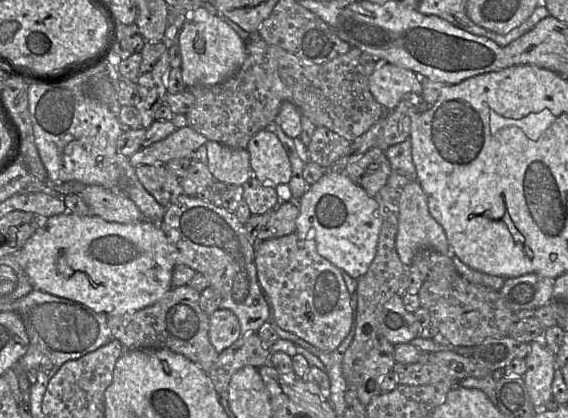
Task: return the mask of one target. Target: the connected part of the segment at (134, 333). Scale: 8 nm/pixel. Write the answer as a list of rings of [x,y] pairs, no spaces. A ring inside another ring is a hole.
[[[189,285],[172,288],[155,304],[124,315],[107,314],[114,339],[128,349],[168,349],[185,356],[204,372],[216,361],[219,353],[211,344],[208,316],[200,305],[201,293]]]

